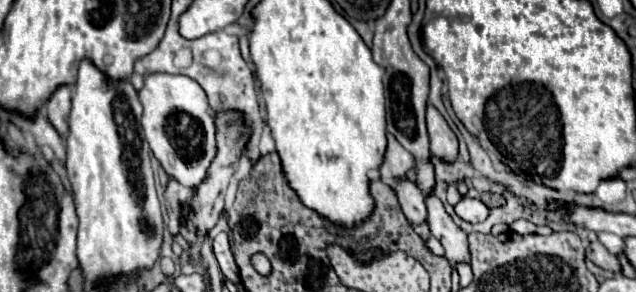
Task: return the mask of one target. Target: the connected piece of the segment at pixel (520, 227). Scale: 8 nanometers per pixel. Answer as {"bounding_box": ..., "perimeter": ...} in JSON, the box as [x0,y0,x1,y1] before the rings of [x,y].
{"bounding_box":[510,219,536,235],"perimeter":[[[518,219],[518,221],[514,221],[514,223],[510,225],[510,229],[516,231],[516,233],[520,233],[520,235],[536,233],[536,225],[534,225],[532,221],[528,221],[528,219]]]}

